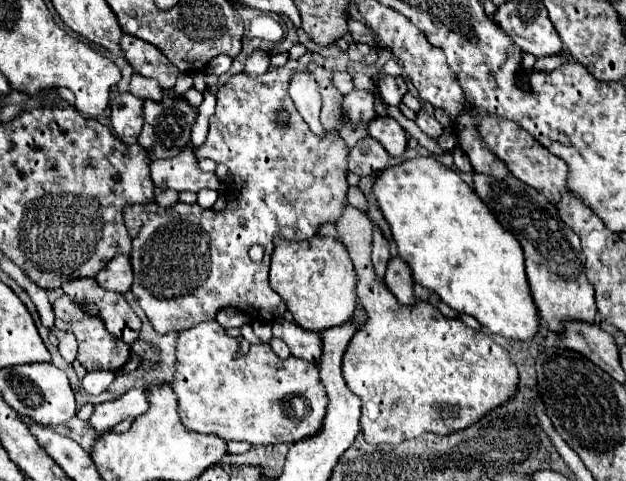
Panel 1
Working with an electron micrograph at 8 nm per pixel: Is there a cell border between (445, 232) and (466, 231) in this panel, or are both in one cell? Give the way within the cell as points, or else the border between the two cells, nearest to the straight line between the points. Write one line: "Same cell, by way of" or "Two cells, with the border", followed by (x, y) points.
Same cell, by way of (469, 236)

